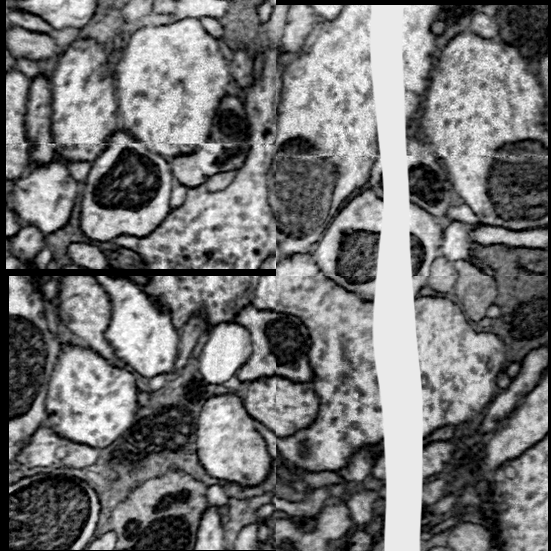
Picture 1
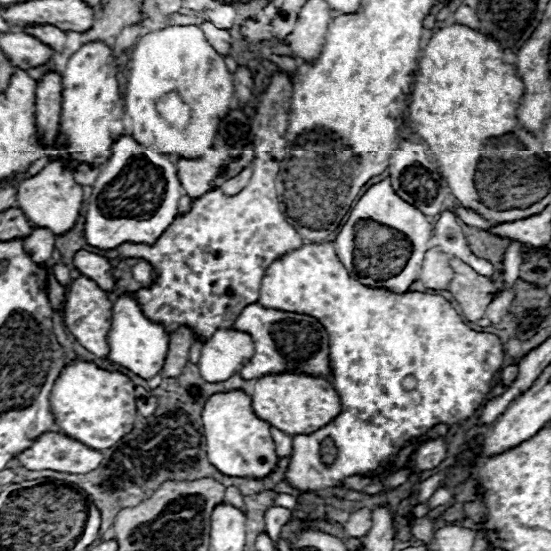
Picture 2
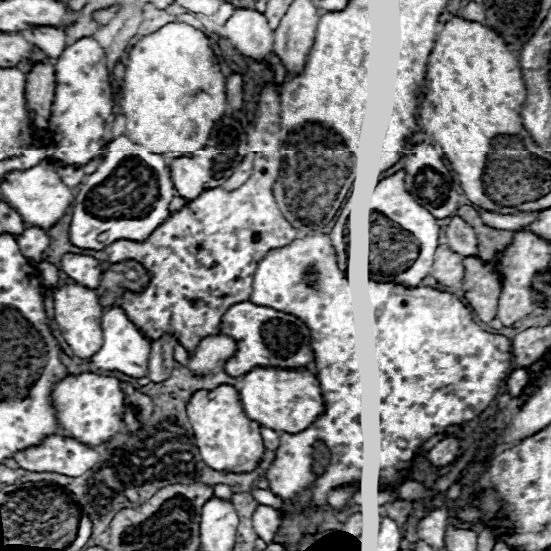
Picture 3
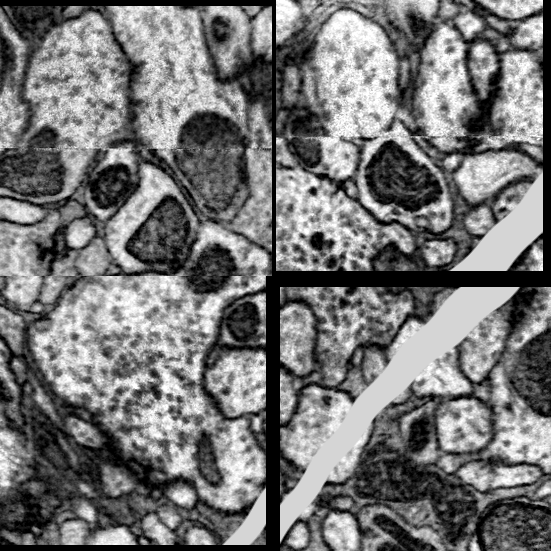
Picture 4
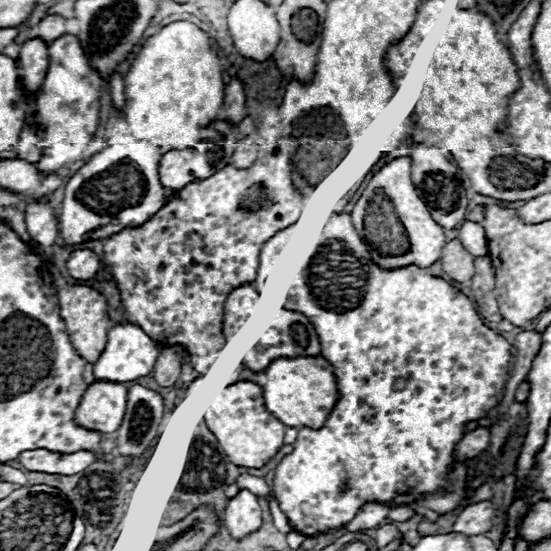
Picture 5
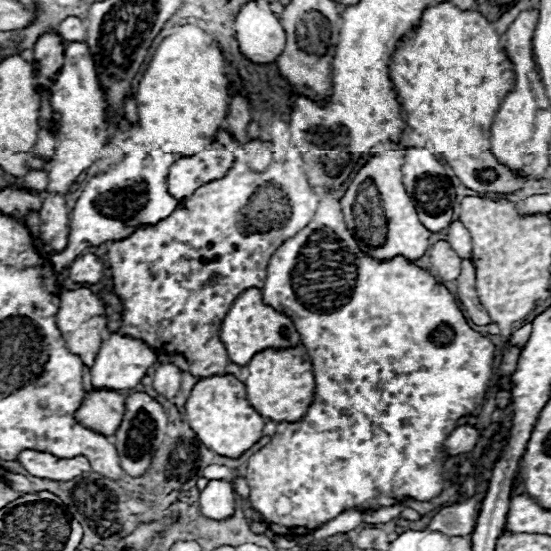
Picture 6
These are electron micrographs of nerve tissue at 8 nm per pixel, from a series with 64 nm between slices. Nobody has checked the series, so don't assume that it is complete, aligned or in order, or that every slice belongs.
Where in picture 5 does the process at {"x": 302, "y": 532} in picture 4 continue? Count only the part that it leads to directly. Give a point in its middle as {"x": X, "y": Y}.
{"x": 281, "y": 522}

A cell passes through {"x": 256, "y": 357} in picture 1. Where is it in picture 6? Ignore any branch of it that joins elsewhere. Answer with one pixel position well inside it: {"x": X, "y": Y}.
{"x": 251, "y": 326}

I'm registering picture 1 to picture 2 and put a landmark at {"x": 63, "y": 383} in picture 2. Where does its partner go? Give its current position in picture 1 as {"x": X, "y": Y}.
{"x": 61, "y": 381}

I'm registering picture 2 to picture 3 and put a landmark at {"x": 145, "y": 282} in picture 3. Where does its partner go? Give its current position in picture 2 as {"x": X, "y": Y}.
{"x": 155, "y": 282}

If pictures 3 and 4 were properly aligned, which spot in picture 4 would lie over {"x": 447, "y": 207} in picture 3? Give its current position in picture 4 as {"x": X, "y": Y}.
{"x": 97, "y": 203}

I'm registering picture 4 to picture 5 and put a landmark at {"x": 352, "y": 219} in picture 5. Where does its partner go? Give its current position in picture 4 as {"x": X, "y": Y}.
{"x": 197, "y": 216}

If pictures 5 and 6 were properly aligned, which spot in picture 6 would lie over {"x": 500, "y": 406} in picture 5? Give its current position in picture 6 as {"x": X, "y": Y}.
{"x": 482, "y": 407}

